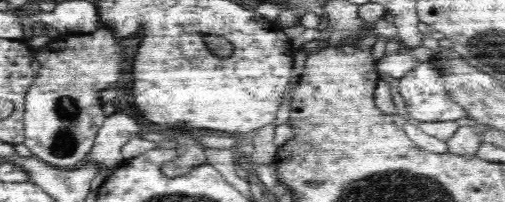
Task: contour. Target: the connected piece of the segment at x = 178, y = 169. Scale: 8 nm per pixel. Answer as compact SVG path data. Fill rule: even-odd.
M182 133L178 141L180 141L178 143L180 147L176 150L178 153L176 159L164 163L160 168L162 174L168 177L183 175L198 165L207 164L205 147L194 139L194 133Z

